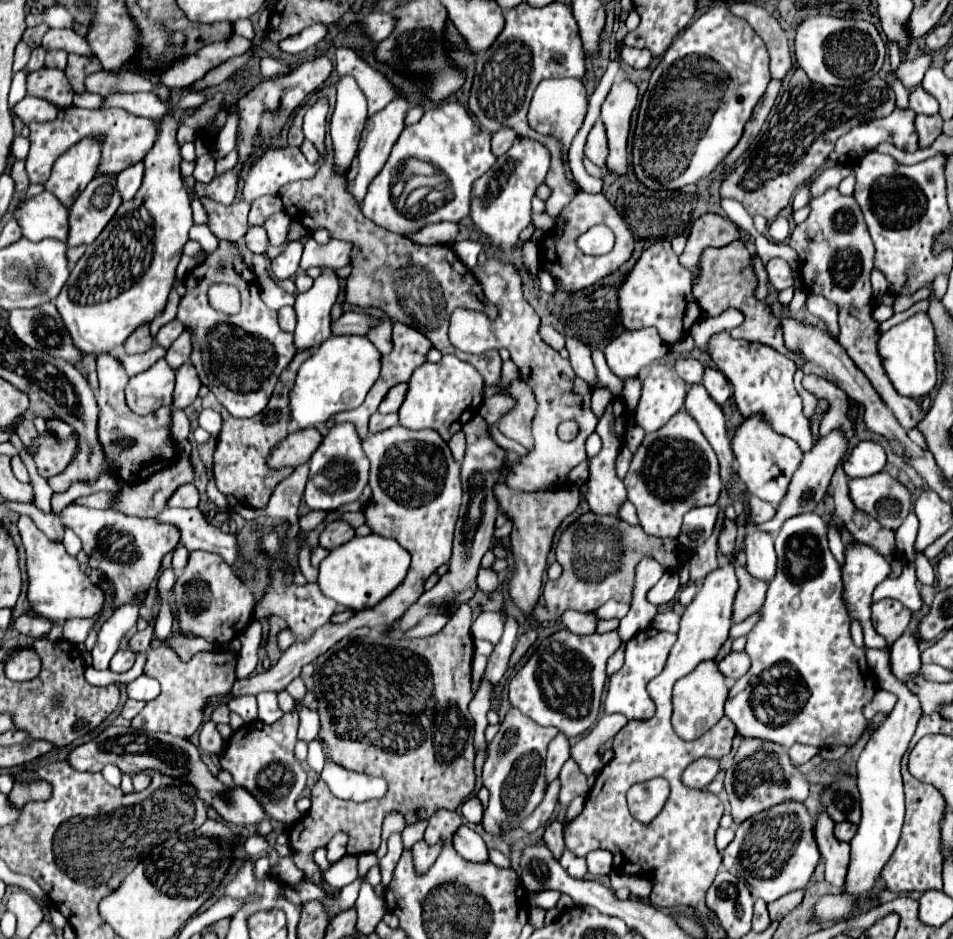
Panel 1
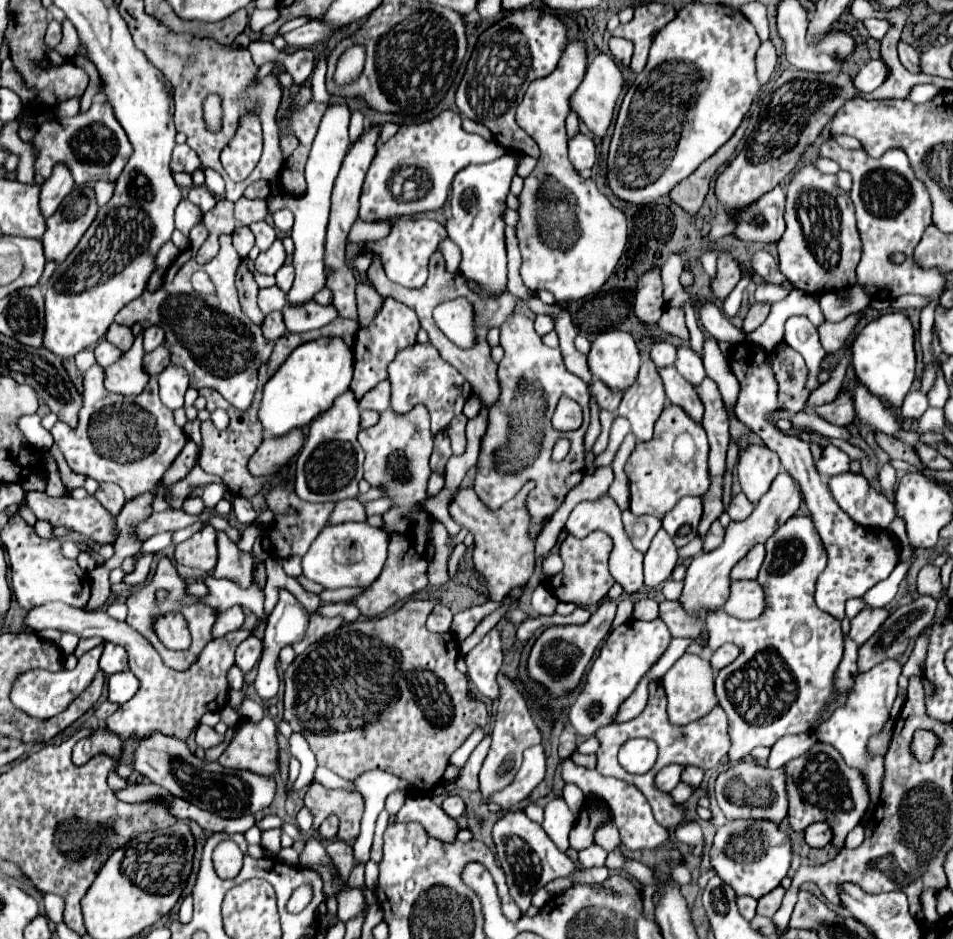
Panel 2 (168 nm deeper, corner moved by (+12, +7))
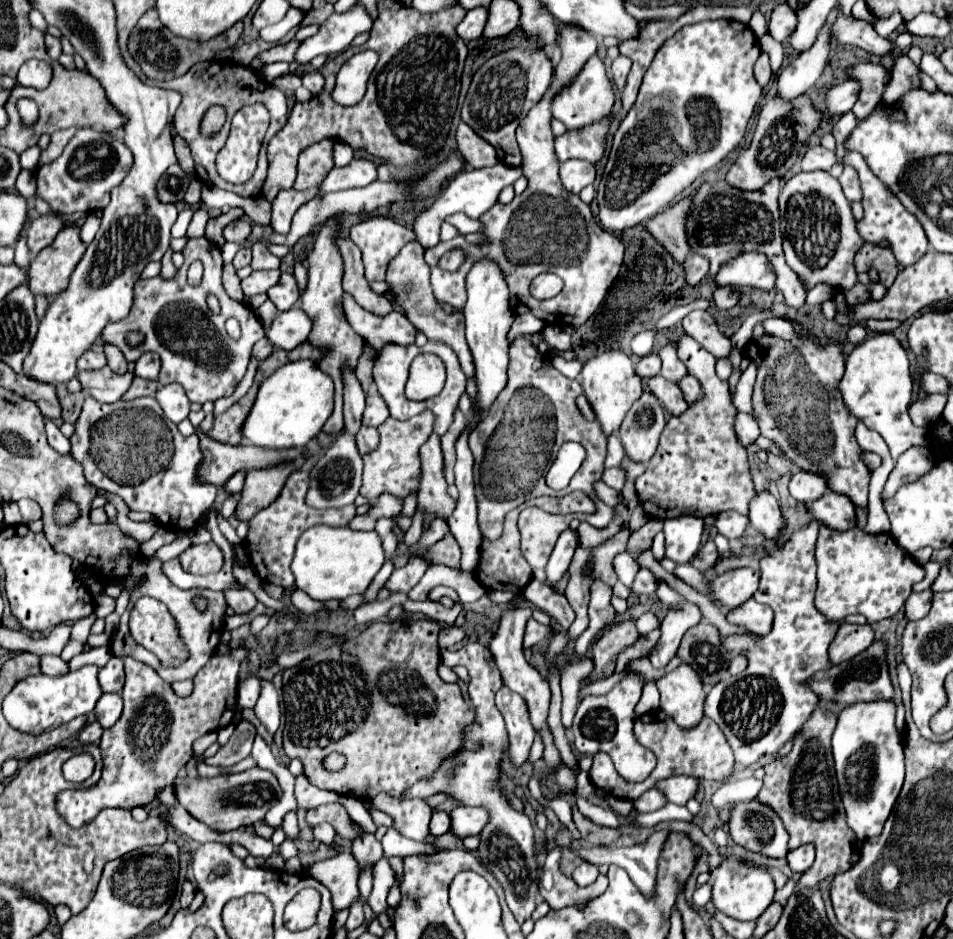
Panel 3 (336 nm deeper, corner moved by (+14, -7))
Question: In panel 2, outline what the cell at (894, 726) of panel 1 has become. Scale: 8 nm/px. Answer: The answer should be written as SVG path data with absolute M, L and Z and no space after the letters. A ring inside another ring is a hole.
M890 718L884 724L884 728L868 740L868 750L870 750L872 756L882 756L882 758L886 756L886 750L888 750L890 740L892 740L892 726L894 726L894 720Z

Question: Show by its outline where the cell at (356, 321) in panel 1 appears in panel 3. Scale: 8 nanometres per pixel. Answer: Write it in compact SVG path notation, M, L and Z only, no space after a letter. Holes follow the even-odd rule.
M292 308L292 310L280 312L272 320L272 324L266 328L266 340L274 348L292 350L298 344L306 342L310 330L312 330L312 322L308 320L308 316L304 316L304 310Z

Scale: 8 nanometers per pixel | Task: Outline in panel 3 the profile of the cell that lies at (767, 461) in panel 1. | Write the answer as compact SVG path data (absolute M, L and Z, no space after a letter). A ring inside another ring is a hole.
M760 492L750 502L750 524L756 532L764 536L764 540L780 542L782 532L786 528L786 520L782 516L778 500L770 492Z

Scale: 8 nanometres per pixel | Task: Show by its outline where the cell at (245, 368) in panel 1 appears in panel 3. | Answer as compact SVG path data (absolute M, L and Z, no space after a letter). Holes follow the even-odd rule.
M192 238L188 240L186 248L182 250L184 264L176 272L174 278L164 280L162 276L150 280L138 280L134 288L134 304L130 316L112 322L104 328L102 340L122 350L128 362L136 362L144 352L156 352L162 358L162 384L178 382L190 402L204 404L208 400L218 400L222 396L230 396L238 382L242 380L248 362L250 362L250 348L258 338L264 338L264 326L258 316L242 302L232 300L224 286L222 286L222 254L220 248L210 244L208 238ZM200 260L204 264L204 278L200 286L190 286L186 282L188 266ZM206 294L218 296L222 302L220 314L212 314L206 306ZM228 318L236 318L242 328L242 338L232 340L226 330L224 322ZM130 330L144 332L146 342L140 348L130 348L124 338Z

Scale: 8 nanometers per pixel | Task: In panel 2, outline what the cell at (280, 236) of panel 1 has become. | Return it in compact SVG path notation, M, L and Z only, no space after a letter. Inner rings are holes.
M254 222L252 226L250 226L250 230L254 232L254 236L256 236L256 246L264 252L264 250L268 250L270 246L272 246L272 242L276 240L276 230L268 224L268 222Z

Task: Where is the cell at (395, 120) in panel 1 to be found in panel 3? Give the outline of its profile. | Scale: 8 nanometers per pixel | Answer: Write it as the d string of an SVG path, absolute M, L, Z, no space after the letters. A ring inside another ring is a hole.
M330 218L324 224L324 228L316 234L314 250L308 254L308 260L306 260L308 262L308 284L302 294L302 310L312 320L312 332L308 336L308 342L324 352L324 356L320 360L316 360L316 364L334 382L334 412L322 428L326 434L338 434L344 428L340 364L344 364L344 360L348 360L348 364L352 364L352 368L356 368L358 356L362 354L362 346L364 346L364 340L360 336L356 336L356 332L352 332L352 326L348 326L348 322L344 320L344 310L340 304L342 294L344 294L344 290L342 290L342 268L344 266L340 260L340 252L334 244L334 238L338 236L336 230L338 230L338 218Z

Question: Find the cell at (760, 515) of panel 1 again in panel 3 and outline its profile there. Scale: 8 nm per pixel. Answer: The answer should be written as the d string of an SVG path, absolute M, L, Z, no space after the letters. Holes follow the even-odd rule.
M722 512L716 516L714 520L714 528L718 534L722 534L728 540L736 540L742 538L748 526L748 518L740 516L738 512Z

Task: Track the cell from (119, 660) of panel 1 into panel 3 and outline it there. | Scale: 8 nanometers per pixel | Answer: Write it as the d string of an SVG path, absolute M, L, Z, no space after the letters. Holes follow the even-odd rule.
M110 658L104 668L98 672L102 692L120 692L124 686L124 664L120 658Z

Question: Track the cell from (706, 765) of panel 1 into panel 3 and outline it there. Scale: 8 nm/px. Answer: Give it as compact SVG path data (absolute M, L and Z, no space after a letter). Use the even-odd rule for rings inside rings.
M652 788L652 790L644 792L640 798L636 798L632 804L634 804L636 812L654 812L666 804L666 798L662 796L662 792Z

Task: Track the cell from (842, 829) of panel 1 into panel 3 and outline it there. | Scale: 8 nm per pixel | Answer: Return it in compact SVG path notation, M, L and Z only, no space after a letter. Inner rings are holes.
M806 844L806 846L800 846L796 850L790 850L786 860L788 860L788 866L790 866L792 872L808 870L808 864L814 862L814 848L812 848L812 844Z

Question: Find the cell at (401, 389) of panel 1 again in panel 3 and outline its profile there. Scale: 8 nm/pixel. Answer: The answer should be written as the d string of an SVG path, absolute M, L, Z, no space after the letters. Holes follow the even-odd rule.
M368 394L362 424L364 426L380 426L388 416L390 416L390 412L388 412L386 402L378 394Z

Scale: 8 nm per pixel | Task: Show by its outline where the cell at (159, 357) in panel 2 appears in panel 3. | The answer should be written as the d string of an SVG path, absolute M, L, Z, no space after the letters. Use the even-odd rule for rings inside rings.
M134 378L132 386L128 388L128 392L122 396L122 400L134 400L140 396L154 396L158 390L158 382L154 380L144 380L144 378Z

